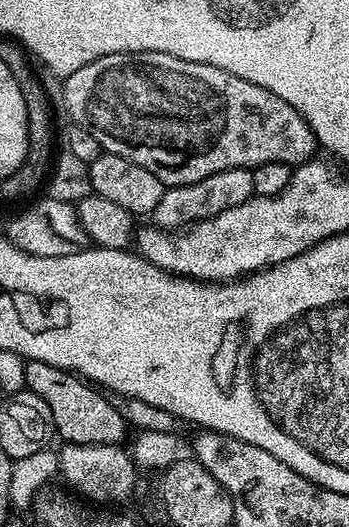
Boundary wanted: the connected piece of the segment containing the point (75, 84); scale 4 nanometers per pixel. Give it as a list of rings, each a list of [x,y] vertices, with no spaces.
[[[120,51],[99,57],[83,65],[83,69],[75,69],[75,73],[64,76],[63,83],[65,83],[65,111],[70,115],[68,118],[90,131],[95,141],[101,143],[102,152],[127,157],[127,161],[135,161],[135,165],[143,165],[143,169],[155,173],[155,177],[159,177],[159,181],[163,181],[166,188],[191,185],[195,181],[203,181],[203,177],[211,177],[227,169],[240,167],[252,169],[259,165],[267,165],[267,161],[283,161],[289,167],[295,168],[300,163],[308,163],[319,151],[315,133],[309,128],[305,118],[294,107],[287,105],[287,101],[283,101],[283,97],[275,97],[275,93],[263,89],[263,85],[251,85],[251,81],[243,81],[243,77],[235,77],[227,73],[227,69],[215,69],[215,65],[185,61],[162,51]]]

